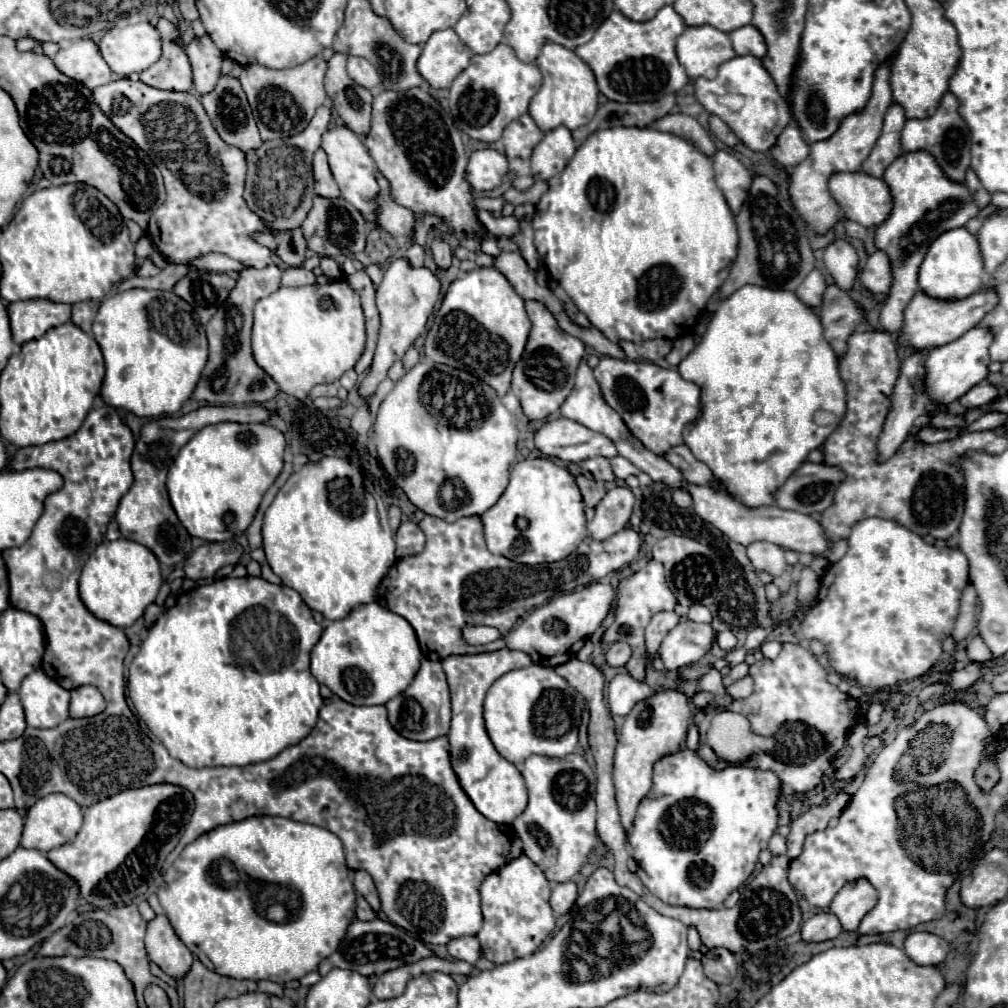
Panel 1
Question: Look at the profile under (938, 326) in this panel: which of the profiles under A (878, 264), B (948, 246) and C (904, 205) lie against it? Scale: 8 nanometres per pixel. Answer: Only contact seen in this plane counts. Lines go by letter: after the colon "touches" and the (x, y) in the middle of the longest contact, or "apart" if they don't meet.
A: apart
B: touches (949, 299)
C: touches (903, 313)

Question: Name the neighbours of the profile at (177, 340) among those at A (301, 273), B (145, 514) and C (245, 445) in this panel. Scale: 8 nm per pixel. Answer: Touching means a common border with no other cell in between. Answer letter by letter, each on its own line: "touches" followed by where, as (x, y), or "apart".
A: apart
B: touches (166, 415)
C: apart

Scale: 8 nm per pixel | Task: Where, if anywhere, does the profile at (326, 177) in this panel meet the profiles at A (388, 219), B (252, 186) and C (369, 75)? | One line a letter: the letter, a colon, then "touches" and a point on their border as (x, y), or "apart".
A: apart
B: touches (312, 172)
C: apart

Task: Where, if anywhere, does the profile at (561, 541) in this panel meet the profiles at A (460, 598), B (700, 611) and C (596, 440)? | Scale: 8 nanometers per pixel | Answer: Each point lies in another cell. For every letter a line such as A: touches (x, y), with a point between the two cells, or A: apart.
A: touches (517, 561)
B: apart
C: touches (555, 459)

